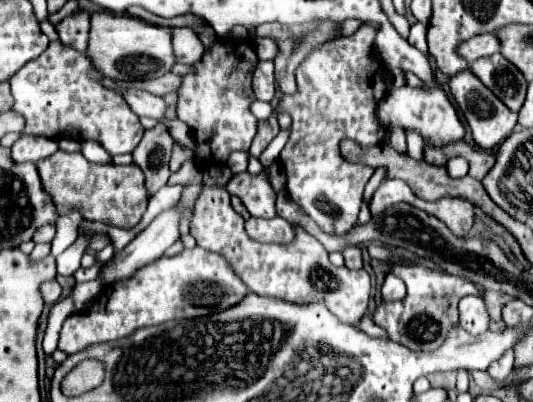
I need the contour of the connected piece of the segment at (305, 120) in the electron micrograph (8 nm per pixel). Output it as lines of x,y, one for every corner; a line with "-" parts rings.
363,23
351,37
337,37
315,49
311,57
307,57
297,69
297,93
283,95
279,105
275,107
277,115
285,111
293,119
289,141
279,155
279,163
283,165
287,175
287,193
327,233
341,235
355,225
361,209
363,189
371,175
375,173
375,169
369,165
345,161
343,155
339,153
339,143
343,139
351,139
367,149
371,145
385,143
387,137
387,129
379,121
379,115
375,113
377,103
387,93
387,71
383,71
383,65
373,51
377,31
378,28
375,26

